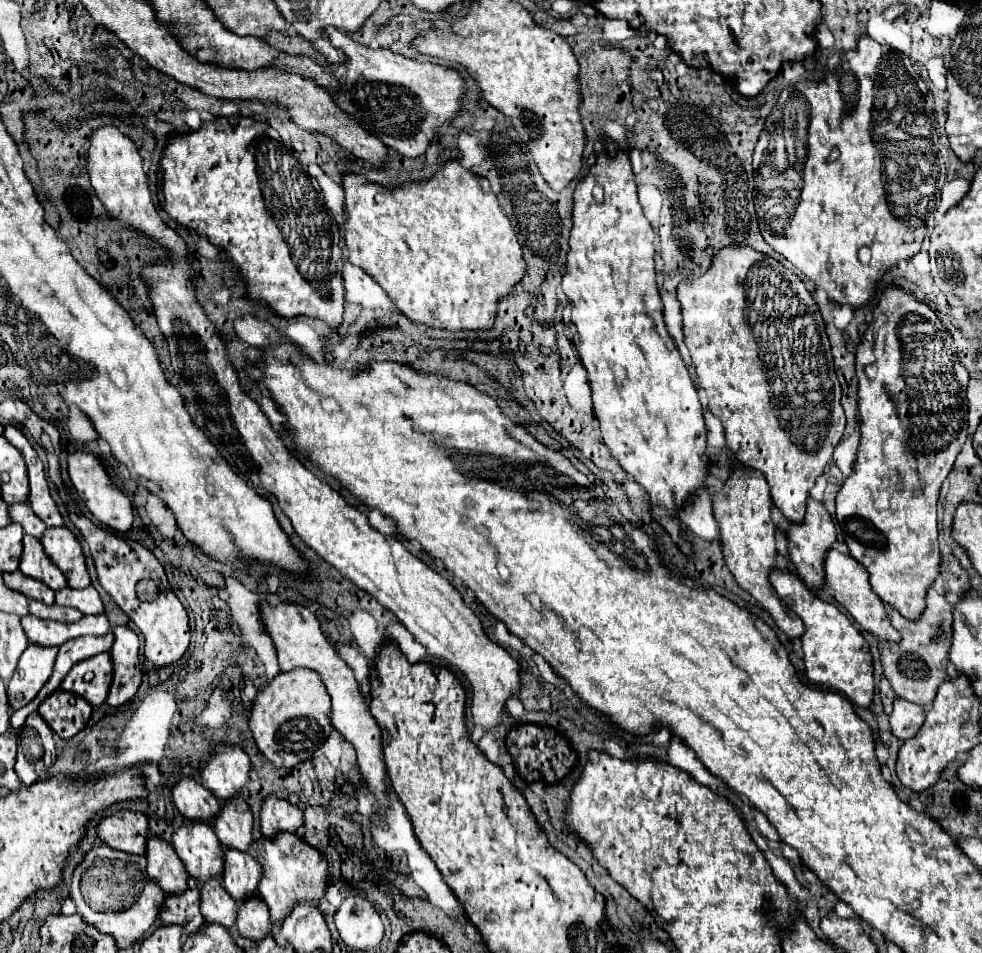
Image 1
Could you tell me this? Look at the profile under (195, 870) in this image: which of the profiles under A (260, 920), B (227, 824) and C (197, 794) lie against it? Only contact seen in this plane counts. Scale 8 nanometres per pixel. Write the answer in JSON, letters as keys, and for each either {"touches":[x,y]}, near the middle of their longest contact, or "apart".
{"A":"apart","B":{"touches":[217,837]},"C":{"touches":[199,820]}}

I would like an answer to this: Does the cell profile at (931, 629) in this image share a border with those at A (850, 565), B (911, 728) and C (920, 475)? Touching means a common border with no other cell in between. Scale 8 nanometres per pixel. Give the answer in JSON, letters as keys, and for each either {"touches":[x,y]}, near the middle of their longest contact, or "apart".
{"A":{"touches":[894,628]},"B":{"touches":[910,701]},"C":{"touches":[920,615]}}

